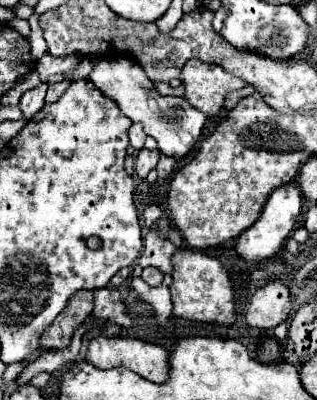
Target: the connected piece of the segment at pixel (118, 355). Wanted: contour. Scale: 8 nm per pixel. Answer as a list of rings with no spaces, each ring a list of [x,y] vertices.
[[[97,336],[89,342],[89,362],[99,368],[123,366],[145,380],[163,384],[169,378],[167,350],[163,346],[137,338],[107,338]]]

